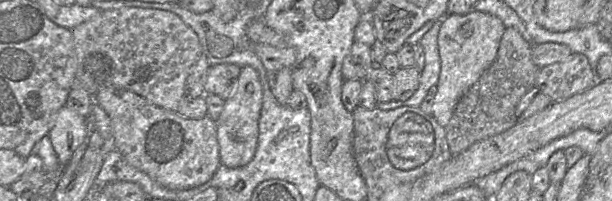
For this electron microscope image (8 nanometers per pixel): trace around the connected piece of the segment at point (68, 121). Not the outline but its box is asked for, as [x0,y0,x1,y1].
[48,106,88,166]

